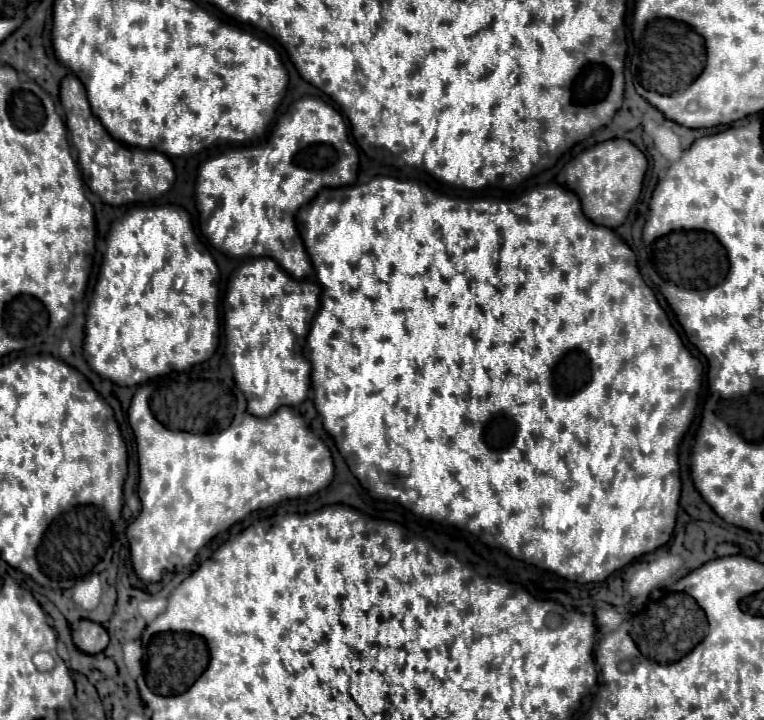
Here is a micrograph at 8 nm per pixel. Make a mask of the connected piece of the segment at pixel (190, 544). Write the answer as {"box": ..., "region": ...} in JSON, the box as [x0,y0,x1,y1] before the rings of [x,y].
{"box":[127,386,335,582],"region":[[[139,386],[131,400],[129,424],[137,440],[139,498],[143,508],[137,520],[127,528],[127,538],[131,544],[133,568],[145,582],[159,582],[163,572],[181,572],[213,536],[225,532],[249,512],[269,508],[281,500],[307,498],[319,492],[319,488],[327,488],[333,480],[335,466],[331,450],[313,434],[299,410],[283,406],[267,418],[257,418],[247,412],[243,394],[239,390],[233,390],[233,394],[237,398],[237,408],[231,424],[221,432],[203,434],[167,430],[167,426],[159,426],[159,422],[151,418],[153,406],[147,406],[143,386]]]}

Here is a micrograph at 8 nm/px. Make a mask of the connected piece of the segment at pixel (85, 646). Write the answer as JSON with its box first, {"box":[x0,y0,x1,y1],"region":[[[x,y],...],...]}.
{"box":[73,620,109,654],"region":[[[81,620],[75,628],[73,628],[73,642],[79,650],[87,652],[87,654],[99,654],[107,648],[109,644],[109,634],[107,630],[93,620]]]}

